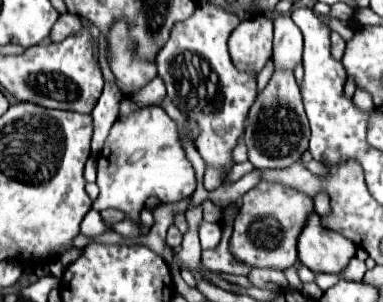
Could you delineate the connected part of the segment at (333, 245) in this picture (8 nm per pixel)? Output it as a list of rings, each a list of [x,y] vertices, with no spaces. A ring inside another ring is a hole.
[[[311,214],[307,226],[299,236],[299,260],[313,272],[341,274],[355,256],[355,244],[341,234],[329,232],[321,226],[319,216]]]

